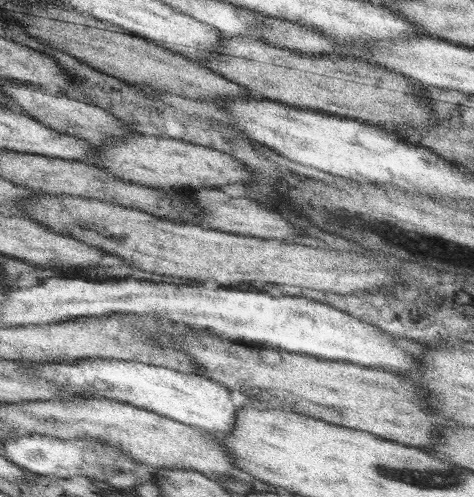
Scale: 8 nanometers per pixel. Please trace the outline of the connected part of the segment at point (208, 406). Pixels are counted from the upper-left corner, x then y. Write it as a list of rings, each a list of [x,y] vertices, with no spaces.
[[[93,357],[69,364],[62,362],[30,362],[29,372],[57,386],[81,388],[85,393],[117,400],[153,411],[181,423],[203,428],[209,433],[229,434],[235,427],[237,408],[231,401],[231,390],[203,375],[186,374],[168,367],[147,365],[135,361],[119,361]]]

